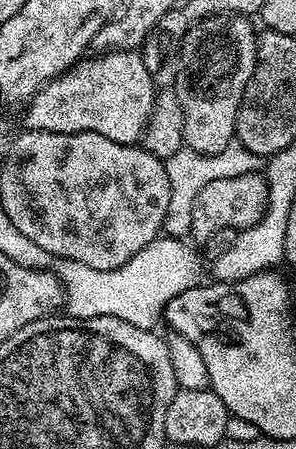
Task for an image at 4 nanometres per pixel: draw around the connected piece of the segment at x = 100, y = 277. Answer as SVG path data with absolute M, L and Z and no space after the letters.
M159 235L148 247L144 247L144 251L140 251L140 255L132 255L132 259L124 263L124 267L116 267L112 271L102 271L75 261L59 260L56 276L62 282L65 312L72 317L115 317L124 319L141 329L153 330L154 324L163 320L166 305L173 297L203 284L202 261L204 262L204 257L199 250L198 254L189 245L190 243L189 240L181 237Z

